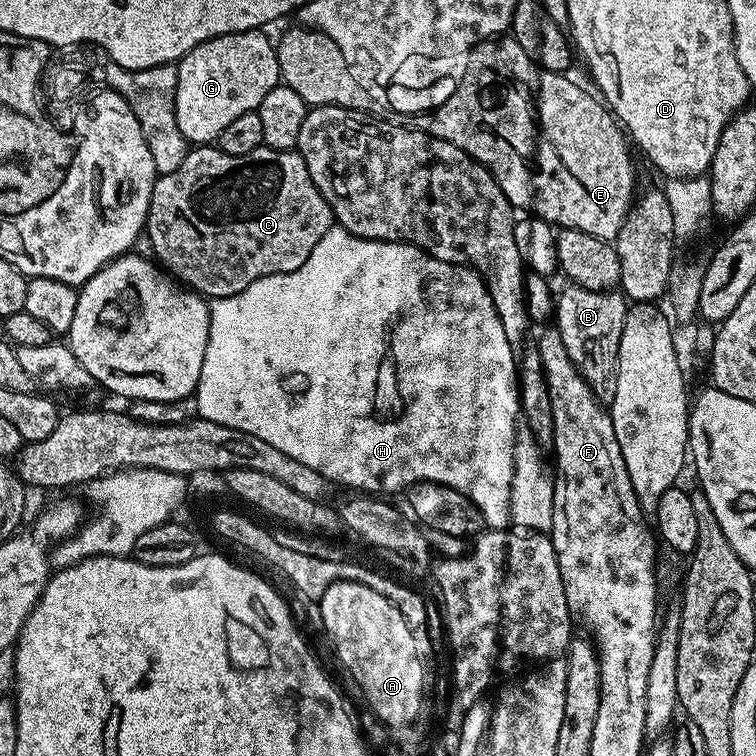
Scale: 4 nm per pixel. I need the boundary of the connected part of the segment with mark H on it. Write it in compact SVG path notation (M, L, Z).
M333 226L329 232L322 234L322 242L318 242L318 246L314 246L314 254L310 254L310 258L306 258L306 262L302 262L302 266L298 266L298 270L255 280L250 287L238 294L213 299L208 309L208 317L210 318L210 338L206 342L206 358L202 358L202 374L194 393L199 419L218 422L222 426L230 426L234 430L246 430L246 434L254 434L258 438L270 442L270 446L274 446L274 450L282 450L282 454L290 454L290 458L304 463L305 466L310 466L310 470L318 470L318 474L322 474L324 479L333 485L345 484L346 487L352 488L348 490L359 490L364 494L388 494L384 492L396 492L399 488L407 490L418 480L429 480L431 484L450 486L454 490L458 490L458 494L470 498L470 502L474 502L474 506L478 506L478 510L484 515L485 523L489 529L507 529L511 525L508 524L511 520L517 524L513 525L520 530L547 533L551 529L554 480L549 469L548 472L544 469L544 460L540 457L541 445L536 443L535 436L528 429L528 423L524 421L524 412L520 408L520 386L516 379L514 354L510 354L510 342L502 330L498 310L494 310L494 302L486 290L484 280L473 268L466 264L442 262L438 258L426 254L421 248L414 247L413 244L406 244L399 240L367 240L361 236L350 234L345 228Z

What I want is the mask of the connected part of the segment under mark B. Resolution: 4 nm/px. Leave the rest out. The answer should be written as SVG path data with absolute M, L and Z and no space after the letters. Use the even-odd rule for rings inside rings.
M573 283L567 287L561 292L559 289L555 297L554 327L562 334L566 354L570 354L570 362L574 362L582 378L586 378L590 390L594 390L601 402L611 402L616 393L618 342L622 342L622 326L626 326L629 301L619 290L599 292Z

